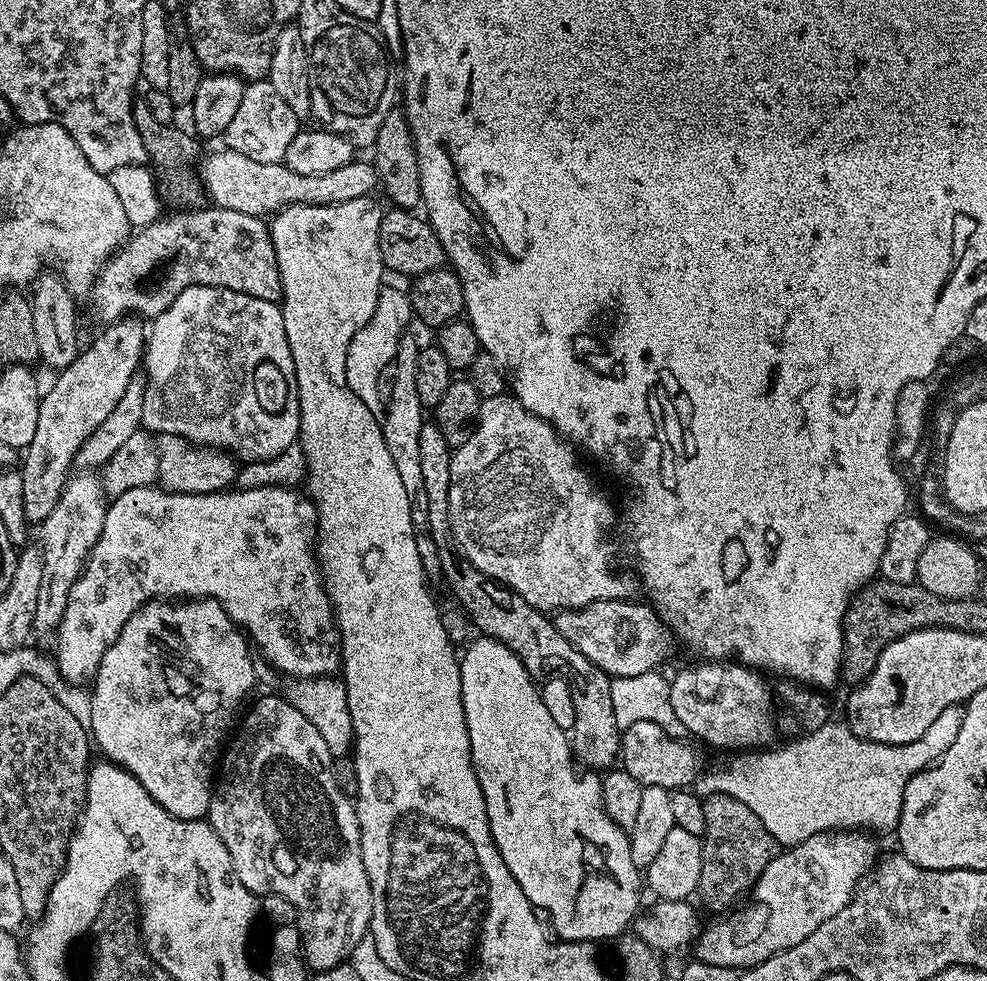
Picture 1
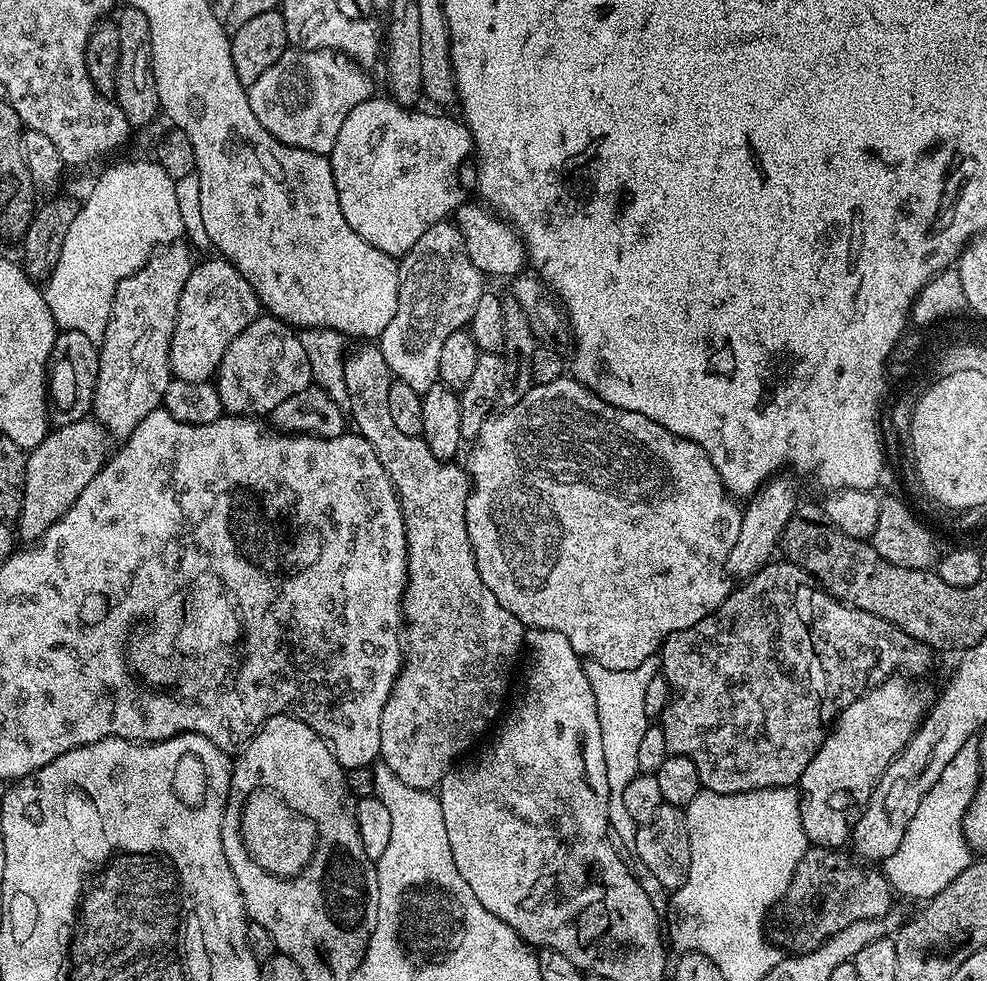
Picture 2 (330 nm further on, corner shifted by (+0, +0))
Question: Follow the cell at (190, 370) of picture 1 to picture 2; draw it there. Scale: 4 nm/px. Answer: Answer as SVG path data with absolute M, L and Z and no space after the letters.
M261 314L254 322L250 322L250 326L246 326L246 330L242 330L242 334L234 338L234 342L230 342L216 368L214 383L225 413L233 416L264 418L276 409L278 402L286 402L286 398L294 398L298 390L306 390L306 386L313 383L310 358L306 358L306 350L302 346L299 335L289 325L283 320L276 319L275 316Z

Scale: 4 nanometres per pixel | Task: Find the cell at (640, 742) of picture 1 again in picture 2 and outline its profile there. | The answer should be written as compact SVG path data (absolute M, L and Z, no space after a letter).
M769 562L759 568L755 574L743 581L741 588L733 587L728 597L722 602L717 612L710 613L702 622L686 630L678 630L664 639L658 653L658 664L663 675L672 676L700 676L696 684L688 684L680 697L673 699L666 709L662 720L662 727L666 734L666 746L673 756L688 756L698 766L701 785L707 791L721 792L722 794L738 794L750 790L763 788L787 788L799 781L801 774L810 766L814 754L822 746L828 724L833 723L839 712L854 702L868 687L876 687L881 681L888 679L901 670L910 676L920 676L932 664L933 649L928 645L910 638L898 626L878 618L874 614L866 614L866 610L852 608L843 604L841 600L834 599L829 592L819 587L814 577L795 562L776 564Z

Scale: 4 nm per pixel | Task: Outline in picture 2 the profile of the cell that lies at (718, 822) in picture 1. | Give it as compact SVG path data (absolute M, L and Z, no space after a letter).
M809 846L806 854L802 854L802 862L798 862L798 866L794 870L794 878L779 905L780 924L774 925L773 928L771 925L771 939L781 949L792 954L813 952L818 946L825 944L831 936L838 934L838 930L846 930L846 926L854 926L854 922L880 920L883 912L892 904L894 889L888 883L887 875L883 871L880 873L876 868L879 867L869 866L867 863L853 858L844 850Z

